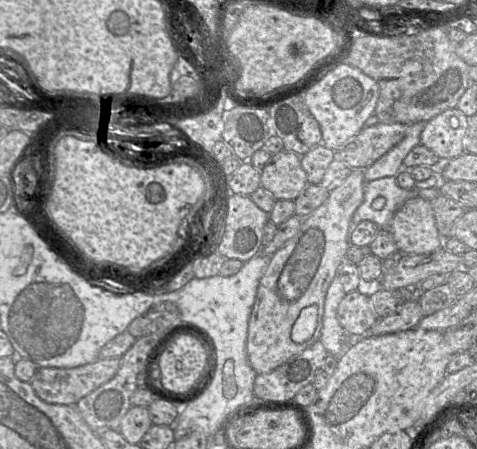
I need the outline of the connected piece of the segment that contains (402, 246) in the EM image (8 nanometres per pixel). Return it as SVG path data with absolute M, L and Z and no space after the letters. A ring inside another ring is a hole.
M422 197L408 199L394 214L389 230L398 251L403 254L429 253L443 247L432 201Z

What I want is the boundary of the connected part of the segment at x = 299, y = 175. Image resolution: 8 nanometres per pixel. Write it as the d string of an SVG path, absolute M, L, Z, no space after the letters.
M294 152L273 154L261 171L261 186L276 200L295 200L308 184L301 156Z

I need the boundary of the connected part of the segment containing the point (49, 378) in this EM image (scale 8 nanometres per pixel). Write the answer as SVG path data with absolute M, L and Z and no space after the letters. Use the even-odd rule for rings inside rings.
M98 358L92 363L74 368L38 368L30 381L36 395L50 404L76 404L81 398L111 380L120 367L120 358Z

